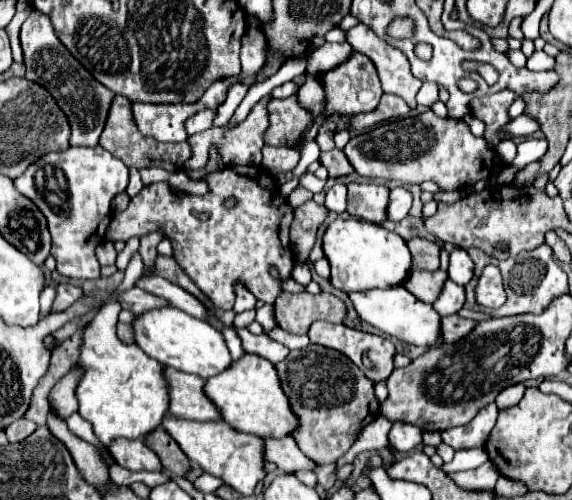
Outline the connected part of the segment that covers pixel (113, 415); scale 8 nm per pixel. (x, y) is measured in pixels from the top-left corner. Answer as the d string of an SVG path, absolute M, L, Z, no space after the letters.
M135 254L125 270L125 280L121 282L121 286L114 291L111 300L99 310L99 314L91 320L89 328L85 330L83 336L83 346L81 346L81 356L79 356L79 366L85 368L85 374L77 386L77 398L79 398L79 414L93 424L93 430L97 434L97 438L107 446L113 440L119 438L127 438L127 440L143 440L149 432L153 432L163 418L169 412L169 386L165 380L165 366L157 360L153 360L151 356L147 356L141 348L137 348L137 344L123 344L117 338L116 324L118 315L122 310L117 295L127 292L129 288L133 288L135 280L143 274L143 262L141 256Z

